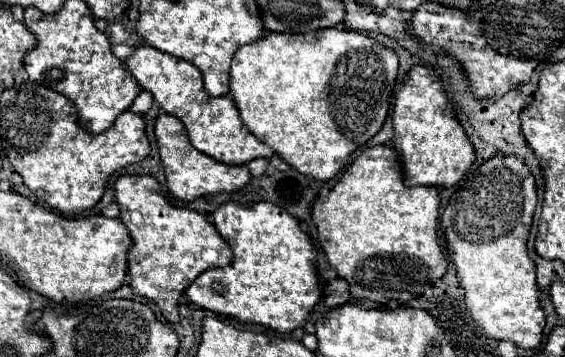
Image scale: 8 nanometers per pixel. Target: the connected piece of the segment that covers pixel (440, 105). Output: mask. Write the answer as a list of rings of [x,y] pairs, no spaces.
[[[415,65],[407,73],[395,97],[393,129],[393,147],[405,163],[405,181],[409,185],[453,187],[475,163],[473,143],[459,125],[455,111],[449,109],[449,99],[441,81],[431,77],[423,65]]]

